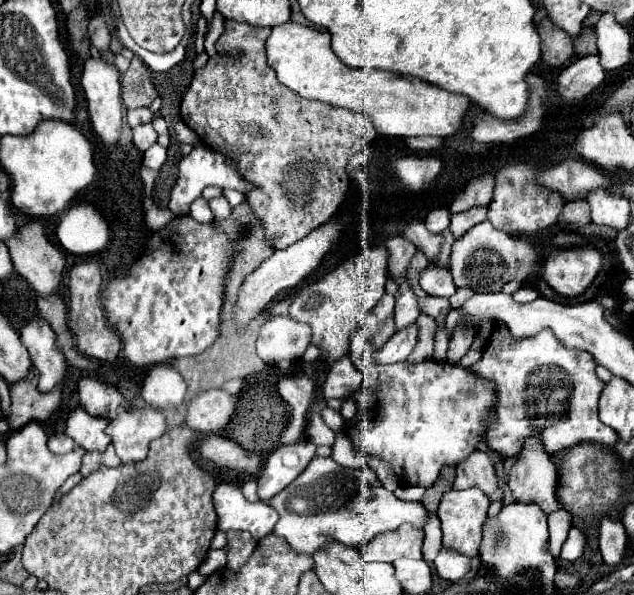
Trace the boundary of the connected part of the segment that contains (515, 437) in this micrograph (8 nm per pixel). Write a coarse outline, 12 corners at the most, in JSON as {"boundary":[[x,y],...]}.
{"boundary":[[495,323],[469,371],[495,383],[483,441],[515,457],[613,447],[593,355]]}

